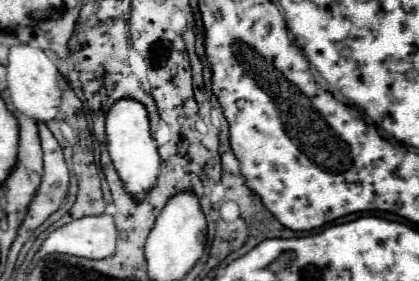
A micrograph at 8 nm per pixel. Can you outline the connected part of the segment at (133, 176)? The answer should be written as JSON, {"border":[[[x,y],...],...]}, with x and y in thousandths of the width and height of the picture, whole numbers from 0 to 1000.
{"border":[[[286,352],[267,374],[253,409],[253,495],[258,495],[258,544],[291,637],[291,665],[301,687],[320,694],[320,715],[339,715],[353,680],[368,665],[382,601],[382,552],[372,530],[372,502],[358,480],[358,438],[348,381],[315,352]]]}

